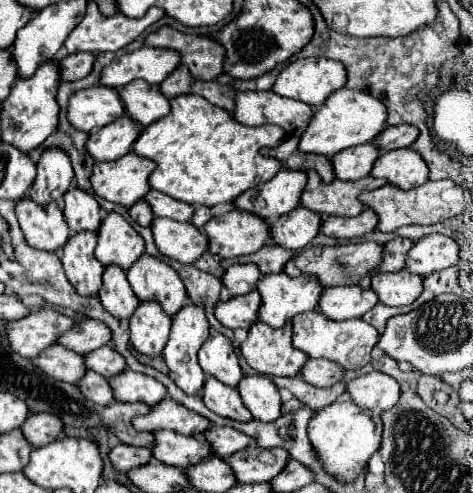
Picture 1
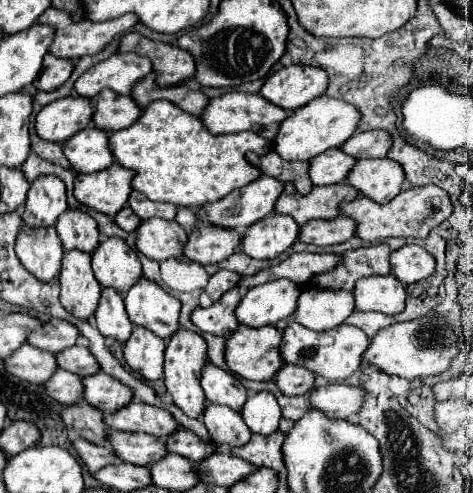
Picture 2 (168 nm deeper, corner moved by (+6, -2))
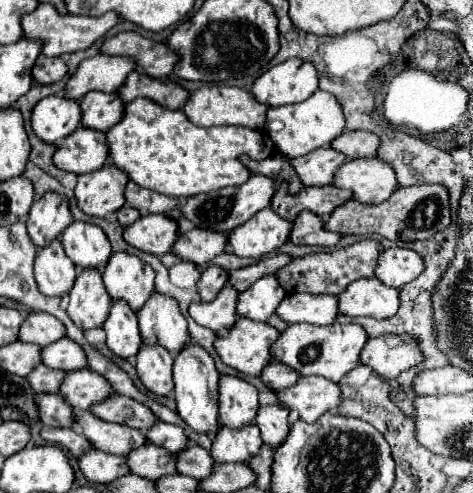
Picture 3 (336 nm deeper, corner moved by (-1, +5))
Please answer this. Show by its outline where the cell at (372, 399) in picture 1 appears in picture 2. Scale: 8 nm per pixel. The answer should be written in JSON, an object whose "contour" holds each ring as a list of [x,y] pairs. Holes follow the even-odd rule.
{"contour":[[[327,383],[315,387],[309,395],[311,409],[323,411],[331,419],[347,419],[349,415],[359,413],[363,401],[361,387],[349,387],[345,383]]]}

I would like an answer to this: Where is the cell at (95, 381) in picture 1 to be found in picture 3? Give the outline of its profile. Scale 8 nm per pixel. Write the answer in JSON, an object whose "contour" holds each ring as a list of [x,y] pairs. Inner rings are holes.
{"contour":[[[44,364],[36,366],[30,376],[28,376],[28,382],[32,384],[34,392],[44,392],[44,394],[56,394],[60,390],[60,384],[64,380],[66,372],[64,370],[54,370],[54,368],[48,368]]]}

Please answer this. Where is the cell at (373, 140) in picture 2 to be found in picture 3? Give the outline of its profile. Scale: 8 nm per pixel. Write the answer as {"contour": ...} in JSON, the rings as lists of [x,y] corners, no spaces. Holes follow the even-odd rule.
{"contour":[[[356,130],[340,134],[336,140],[332,140],[332,148],[344,152],[348,158],[370,158],[378,154],[380,140],[372,132]]]}

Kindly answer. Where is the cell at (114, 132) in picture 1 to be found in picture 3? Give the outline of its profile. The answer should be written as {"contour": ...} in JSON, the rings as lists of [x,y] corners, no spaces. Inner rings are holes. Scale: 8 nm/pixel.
{"contour":[[[78,126],[64,138],[54,154],[54,164],[66,172],[86,174],[102,168],[108,160],[108,144],[104,132]]]}

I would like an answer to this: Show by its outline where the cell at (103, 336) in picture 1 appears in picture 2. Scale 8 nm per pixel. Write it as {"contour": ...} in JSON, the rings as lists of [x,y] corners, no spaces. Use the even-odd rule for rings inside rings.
{"contour":[[[49,319],[47,323],[41,325],[41,331],[31,331],[27,335],[29,345],[51,353],[73,347],[77,339],[79,339],[79,331],[71,323],[61,319]]]}

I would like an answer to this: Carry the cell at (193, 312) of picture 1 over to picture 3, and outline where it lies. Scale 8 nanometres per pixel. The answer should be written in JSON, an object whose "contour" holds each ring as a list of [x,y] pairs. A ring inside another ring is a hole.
{"contour":[[[188,342],[174,358],[174,394],[178,402],[178,414],[182,420],[192,426],[196,432],[214,434],[218,430],[218,400],[216,400],[216,388],[218,388],[218,370],[214,366],[212,356],[198,344]]]}

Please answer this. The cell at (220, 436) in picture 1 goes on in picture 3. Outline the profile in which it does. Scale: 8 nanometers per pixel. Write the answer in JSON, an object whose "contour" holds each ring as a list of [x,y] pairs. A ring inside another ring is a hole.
{"contour":[[[158,422],[150,432],[148,432],[148,440],[166,448],[168,452],[182,452],[184,448],[188,448],[188,436],[184,434],[184,428],[176,426],[176,424],[166,424],[166,422]]]}

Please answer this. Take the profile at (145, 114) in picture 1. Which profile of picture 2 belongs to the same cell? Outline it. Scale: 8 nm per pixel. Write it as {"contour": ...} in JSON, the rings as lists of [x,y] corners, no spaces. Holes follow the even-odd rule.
{"contour":[[[109,89],[101,91],[97,99],[93,99],[93,123],[103,131],[117,131],[129,127],[141,115],[141,107],[125,95],[117,95]]]}

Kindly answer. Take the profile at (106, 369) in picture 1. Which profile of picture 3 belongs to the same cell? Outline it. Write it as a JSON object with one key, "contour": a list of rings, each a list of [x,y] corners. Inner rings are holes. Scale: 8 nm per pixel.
{"contour":[[[66,336],[60,338],[58,342],[44,346],[44,364],[56,370],[64,370],[64,372],[88,368],[88,360],[84,356],[82,346],[78,346],[74,340]]]}

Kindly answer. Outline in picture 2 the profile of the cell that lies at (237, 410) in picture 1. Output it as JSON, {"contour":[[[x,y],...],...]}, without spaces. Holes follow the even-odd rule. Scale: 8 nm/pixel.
{"contour":[[[207,405],[205,413],[203,413],[203,423],[209,431],[211,437],[211,445],[215,445],[215,449],[219,447],[243,447],[249,439],[251,439],[251,431],[245,425],[243,417],[223,405]]]}

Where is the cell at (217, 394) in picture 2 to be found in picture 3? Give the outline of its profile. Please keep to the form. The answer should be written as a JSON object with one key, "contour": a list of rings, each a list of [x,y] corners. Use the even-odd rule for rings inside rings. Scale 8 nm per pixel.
{"contour":[[[220,376],[218,384],[220,422],[228,428],[240,428],[252,422],[260,406],[258,390],[238,376]]]}

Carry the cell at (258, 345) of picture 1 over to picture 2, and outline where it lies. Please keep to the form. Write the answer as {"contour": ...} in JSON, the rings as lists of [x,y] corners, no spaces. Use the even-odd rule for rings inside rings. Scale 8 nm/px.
{"contour":[[[239,325],[237,331],[233,331],[233,335],[225,343],[225,363],[235,375],[243,379],[269,381],[283,367],[283,361],[279,355],[279,343],[281,343],[281,331],[277,331],[271,325],[259,327],[259,329]]]}

